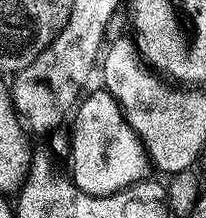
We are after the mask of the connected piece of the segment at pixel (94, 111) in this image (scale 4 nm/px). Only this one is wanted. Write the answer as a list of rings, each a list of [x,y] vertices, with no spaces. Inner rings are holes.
[[[97,88],[93,94],[88,94],[79,99],[72,118],[72,170],[70,177],[72,183],[82,192],[102,196],[113,194],[119,190],[125,190],[127,186],[133,186],[136,182],[145,181],[149,177],[150,163],[140,138],[132,131],[128,119],[124,117],[124,111],[120,109],[113,94],[103,88]]]

